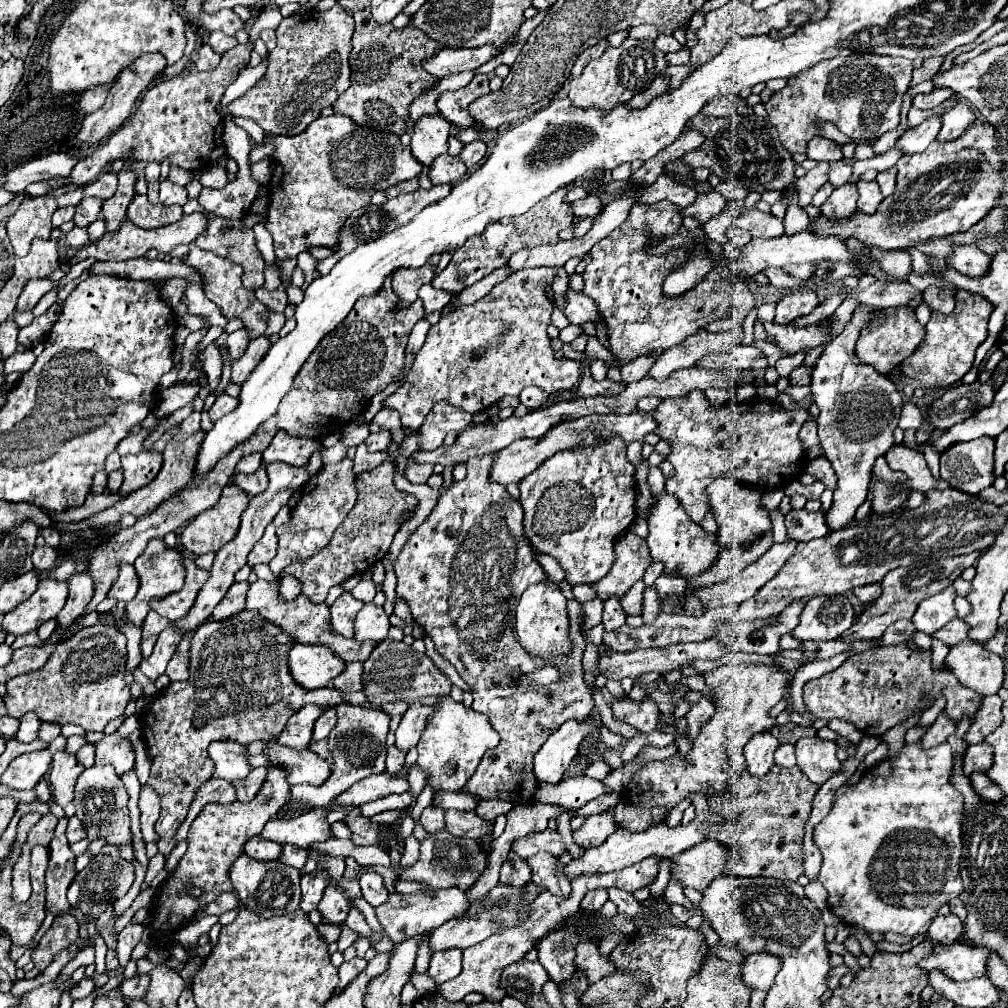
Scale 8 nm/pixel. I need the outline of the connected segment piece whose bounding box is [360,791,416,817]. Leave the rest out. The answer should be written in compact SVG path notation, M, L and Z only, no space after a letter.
M407 791L403 794L390 794L389 796L368 802L360 806L360 808L363 815L371 817L387 810L407 809L415 800L414 796Z

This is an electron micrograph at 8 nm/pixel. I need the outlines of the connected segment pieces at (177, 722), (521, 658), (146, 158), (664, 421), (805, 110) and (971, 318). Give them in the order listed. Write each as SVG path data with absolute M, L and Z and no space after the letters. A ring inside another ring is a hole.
M241 610L233 618L215 622L209 620L201 624L193 638L191 638L191 676L187 682L173 682L169 688L165 688L157 698L151 700L147 710L141 714L141 720L145 724L145 744L149 748L151 756L151 774L147 786L155 790L155 794L161 798L161 816L155 824L155 830L159 832L159 852L167 858L171 850L177 846L175 832L187 818L189 806L195 798L195 792L203 782L207 782L213 776L213 764L207 756L207 746L215 740L233 740L239 744L249 744L253 740L269 740L283 732L287 720L291 714L295 714L305 704L315 706L337 706L339 698L347 698L351 704L375 708L367 696L359 692L339 692L335 688L321 690L307 690L299 686L287 666L287 656L295 640L287 636L279 626L271 624L269 620L263 620L259 612Z
M491 454L469 458L467 462L467 476L461 482L453 482L453 486L443 492L437 506L429 514L429 518L413 532L413 536L407 540L403 550L399 552L395 560L395 574L397 574L397 594L407 600L411 614L419 626L425 628L427 636L433 640L435 650L449 660L459 676L473 686L473 710L483 712L491 726L499 732L501 742L495 750L485 752L475 776L467 782L467 788L463 792L469 792L477 798L499 798L499 800L511 800L513 804L529 804L533 802L537 780L533 774L533 754L541 748L541 744L547 740L551 732L555 732L563 722L567 720L585 720L593 712L593 696L589 694L589 688L583 680L583 652L585 652L585 638L579 628L579 616L581 616L581 604L573 598L573 588L569 582L561 582L559 590L567 596L567 608L569 608L569 632L573 642L571 652L564 655L551 654L545 658L531 656L525 652L517 638L515 630L515 608L521 598L521 594L535 582L543 582L548 579L547 572L537 562L537 556L533 548L529 546L523 526L521 526L521 514L523 508L519 502L515 502L505 486L491 484L487 472L491 468ZM545 664L557 666L561 672L561 682L555 682L551 686L543 688L519 688L515 684L515 678L527 672L533 672L535 668L541 668Z
M277 8L263 10L249 30L251 42L237 44L233 50L223 54L219 68L213 72L183 72L171 80L163 80L139 98L137 110L113 132L93 154L77 162L71 172L73 184L89 184L95 176L115 160L135 160L135 162L163 162L169 158L171 166L179 166L189 172L203 172L227 156L223 144L223 120L217 112L217 104L231 82L237 80L239 72L247 66L249 54L253 50L253 40L265 28L279 28L283 16Z
M691 390L685 396L661 400L651 416L659 424L655 434L671 446L667 460L673 464L675 476L667 480L665 490L679 500L695 522L701 522L705 516L705 488L715 478L725 476L739 484L769 488L769 474L779 474L781 482L787 484L807 464L803 442L799 440L807 410L785 410L761 396L747 402L711 406L705 392Z
M849 56L849 58L835 58L823 60L811 68L811 72L801 72L799 76L789 80L789 86L775 92L771 100L765 104L769 114L769 122L777 128L779 140L787 152L797 154L805 152L807 142L817 134L817 122L833 122L845 136L849 136L855 144L873 144L881 134L895 130L899 126L899 110L903 94L909 88L913 72L913 62L907 58L891 58L891 56Z
M955 294L955 310L951 314L939 314L933 312L931 320L927 322L927 340L915 356L909 356L903 360L899 372L907 378L913 378L921 382L923 386L941 386L951 388L955 386L973 366L975 350L977 346L987 338L987 322L991 312L995 310L989 300L983 300L981 296L969 296L969 294Z

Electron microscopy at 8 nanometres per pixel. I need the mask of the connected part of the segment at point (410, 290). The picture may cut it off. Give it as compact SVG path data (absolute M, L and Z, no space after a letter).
M431 264L411 270L411 272L395 272L393 276L393 288L397 292L397 296L401 298L401 302L407 306L411 302L417 300L417 292L423 284L429 284L433 280L435 268Z

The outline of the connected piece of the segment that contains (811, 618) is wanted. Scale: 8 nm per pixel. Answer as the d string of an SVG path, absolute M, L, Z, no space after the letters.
M815 596L805 604L793 636L805 640L837 640L855 622L855 610L847 596Z

